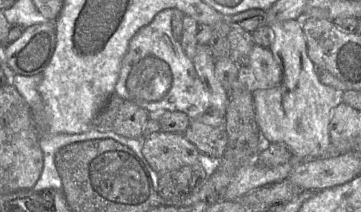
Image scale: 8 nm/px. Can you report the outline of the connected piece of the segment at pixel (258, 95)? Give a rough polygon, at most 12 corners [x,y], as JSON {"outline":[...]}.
{"outline":[[301,20],[268,25],[279,86],[252,93],[264,143],[322,158],[343,92],[323,84]]}

